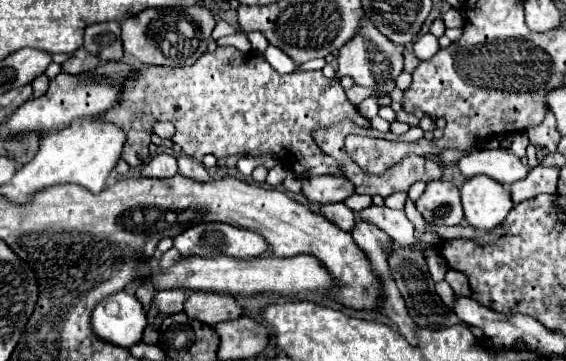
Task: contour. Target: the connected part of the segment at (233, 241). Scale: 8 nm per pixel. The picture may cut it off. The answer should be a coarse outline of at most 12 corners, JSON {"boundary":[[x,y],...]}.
{"boundary":[[200,223],[174,239],[180,255],[258,257],[268,243],[254,231]]}

